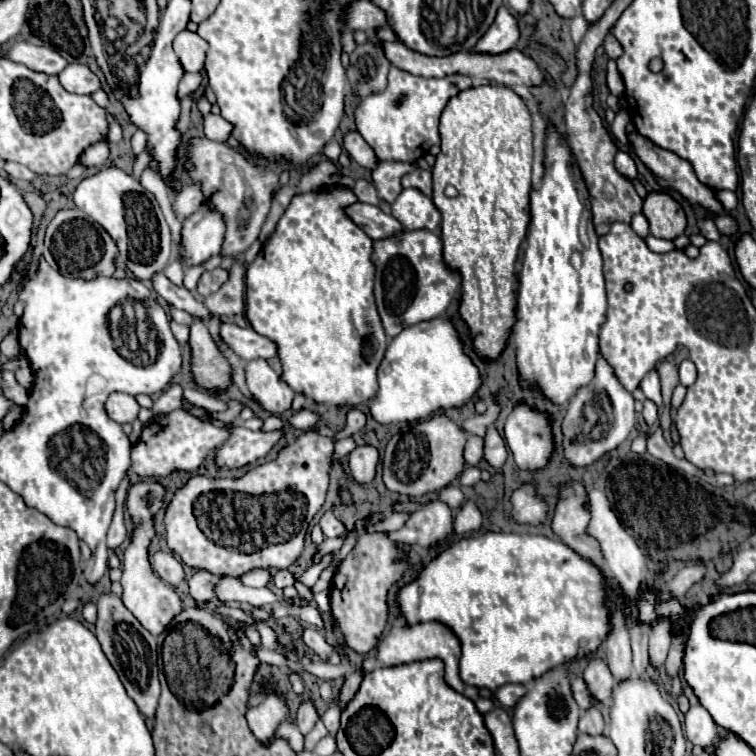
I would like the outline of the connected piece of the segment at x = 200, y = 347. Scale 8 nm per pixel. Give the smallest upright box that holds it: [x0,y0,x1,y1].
[189,317,233,397]

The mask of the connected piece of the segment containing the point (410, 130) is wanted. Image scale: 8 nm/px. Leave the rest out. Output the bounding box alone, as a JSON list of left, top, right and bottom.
[357,67,473,161]

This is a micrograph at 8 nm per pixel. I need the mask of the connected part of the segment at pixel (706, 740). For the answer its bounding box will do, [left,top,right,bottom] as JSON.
[685,705,719,749]

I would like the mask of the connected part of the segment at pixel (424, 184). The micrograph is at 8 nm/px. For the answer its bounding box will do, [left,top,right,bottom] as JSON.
[401,167,431,195]

